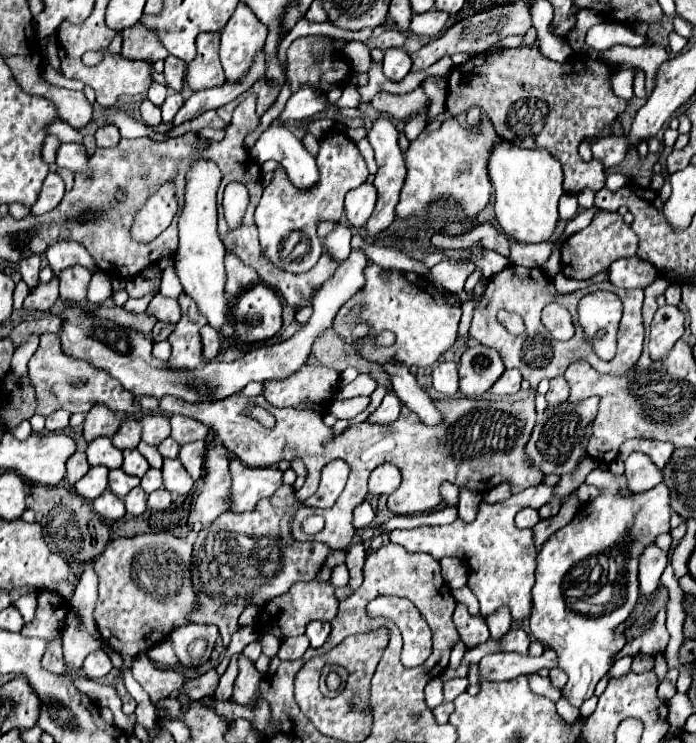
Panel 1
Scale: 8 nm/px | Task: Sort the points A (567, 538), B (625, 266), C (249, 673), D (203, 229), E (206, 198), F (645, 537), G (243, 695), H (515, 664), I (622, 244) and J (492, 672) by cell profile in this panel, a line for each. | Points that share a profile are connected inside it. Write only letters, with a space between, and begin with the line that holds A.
A F
B
C G
D E
H J
I

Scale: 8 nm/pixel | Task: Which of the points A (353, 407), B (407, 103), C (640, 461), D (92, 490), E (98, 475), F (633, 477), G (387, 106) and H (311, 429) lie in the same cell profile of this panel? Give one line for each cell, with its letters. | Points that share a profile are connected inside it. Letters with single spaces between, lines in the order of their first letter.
A
B G
C F
D E
H

